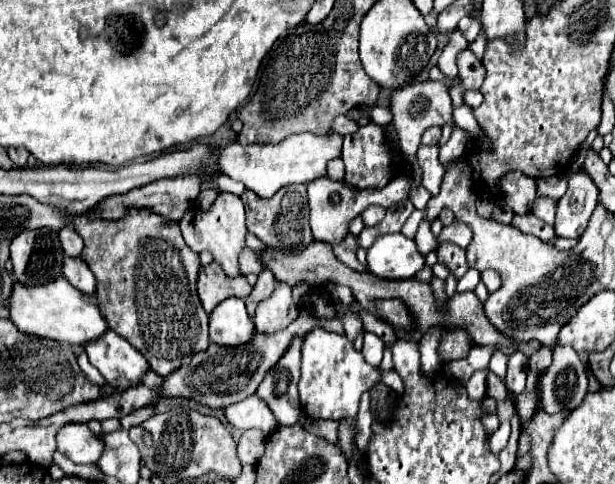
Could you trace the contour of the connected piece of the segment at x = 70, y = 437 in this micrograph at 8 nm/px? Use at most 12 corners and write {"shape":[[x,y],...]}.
{"shape":[[85,423],[57,433],[57,451],[73,463],[97,463],[105,443]]}

